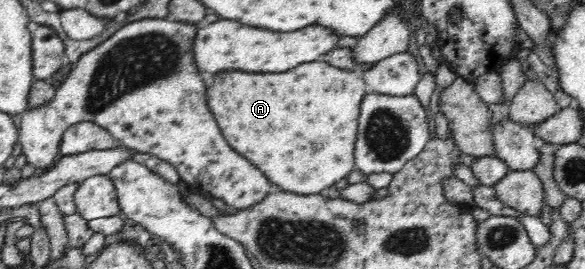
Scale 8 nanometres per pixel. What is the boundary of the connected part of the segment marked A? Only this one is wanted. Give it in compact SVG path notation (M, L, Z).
M310 62L280 74L222 72L214 76L214 84L208 88L206 96L208 108L212 108L212 114L230 148L252 160L252 164L268 174L266 178L280 186L280 190L302 196L318 196L326 191L324 188L354 170L358 114L366 92L361 72L334 68L327 62Z

